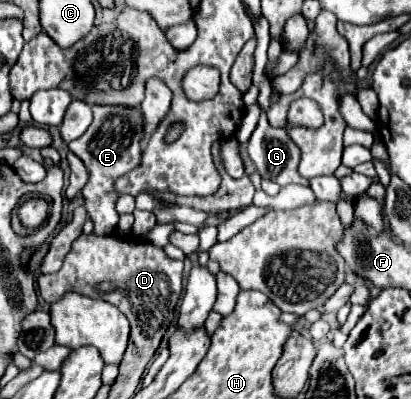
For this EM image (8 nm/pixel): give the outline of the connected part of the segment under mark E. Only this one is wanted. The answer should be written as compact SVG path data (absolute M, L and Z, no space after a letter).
M92 106L94 122L88 130L72 140L68 148L86 164L90 172L90 180L82 190L84 208L94 222L94 234L114 234L119 221L116 211L118 192L114 188L116 180L126 172L140 166L142 158L142 138L144 138L144 116L140 106Z

